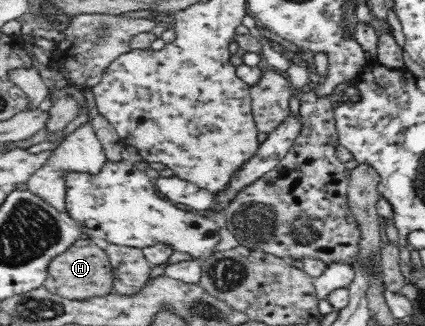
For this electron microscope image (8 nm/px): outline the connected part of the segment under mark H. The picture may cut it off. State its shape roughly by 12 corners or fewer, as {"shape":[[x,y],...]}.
{"shape":[[77,239],[49,264],[43,286],[71,301],[113,292],[96,240]]}

